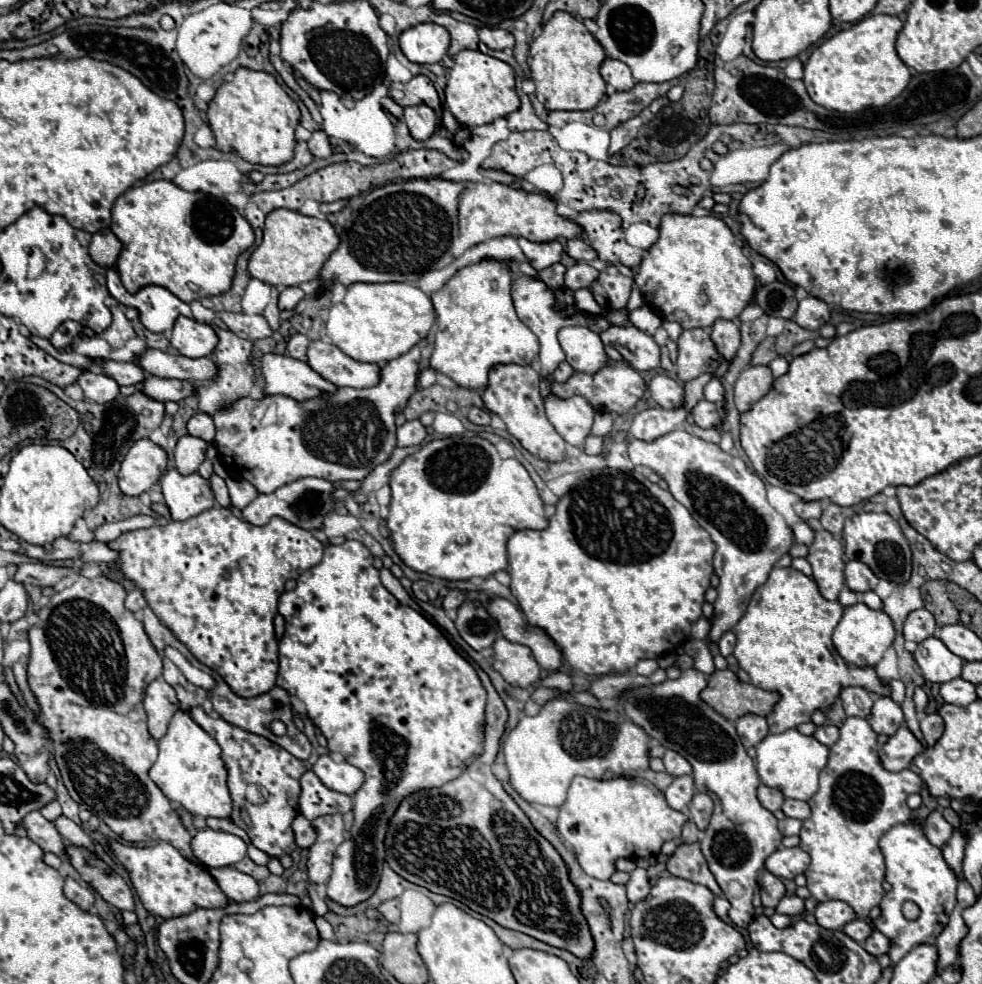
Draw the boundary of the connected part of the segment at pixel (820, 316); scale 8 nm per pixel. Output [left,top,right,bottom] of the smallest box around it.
[795,297,831,329]

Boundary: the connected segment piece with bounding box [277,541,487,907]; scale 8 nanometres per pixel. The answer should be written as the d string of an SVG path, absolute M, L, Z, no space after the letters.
M345 541L343 545L329 545L325 547L325 555L323 561L311 569L307 569L305 573L301 573L301 577L297 579L297 587L289 593L283 593L279 597L279 613L285 619L285 635L279 643L279 673L277 673L277 685L281 689L285 689L289 695L299 697L305 707L307 707L307 715L309 719L315 723L315 727L321 729L321 733L327 739L327 747L329 751L337 751L345 757L347 763L359 767L365 775L365 781L361 785L361 789L353 795L353 813L355 813L355 823L349 831L349 839L345 839L335 853L333 859L333 875L327 883L327 897L333 899L335 903L343 905L343 907L355 907L363 901L367 901L377 885L379 885L379 873L383 869L385 863L385 847L383 847L383 839L385 839L385 831L387 831L387 821L391 819L391 815L395 813L397 805L401 803L403 797L407 797L413 791L419 789L431 789L431 787L439 787L455 777L459 777L459 773L465 769L465 765L469 765L473 759L477 759L483 753L483 725L485 725L485 699L487 693L473 669L473 665L469 661L465 661L455 649L453 645L447 641L447 637L429 621L425 619L421 613L417 613L415 609L401 605L381 583L379 579L379 571L373 567L371 563L371 553L369 549L359 543L359 541Z

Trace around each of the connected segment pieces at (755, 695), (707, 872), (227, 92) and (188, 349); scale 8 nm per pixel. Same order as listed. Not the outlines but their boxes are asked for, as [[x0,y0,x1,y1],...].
[[701,669,779,721],[667,841,723,897],[207,67,299,165],[171,317,219,359]]

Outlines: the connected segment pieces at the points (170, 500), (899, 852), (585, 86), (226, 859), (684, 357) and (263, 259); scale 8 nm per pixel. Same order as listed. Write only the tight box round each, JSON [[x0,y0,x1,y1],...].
[[161,469,215,521],[873,823,955,965],[529,13,605,111],[191,829,247,867],[677,329,721,381],[249,209,339,287]]

